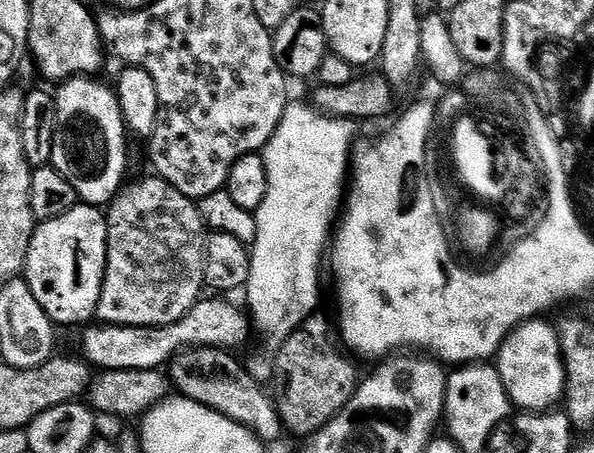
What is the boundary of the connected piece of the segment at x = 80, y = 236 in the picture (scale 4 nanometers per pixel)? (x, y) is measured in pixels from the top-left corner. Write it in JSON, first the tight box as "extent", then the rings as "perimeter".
{"extent":[24,203,108,325],"perimeter":[[[76,203],[64,214],[37,224],[27,251],[24,280],[53,324],[84,325],[94,319],[104,295],[107,254],[108,222],[97,206]]]}

